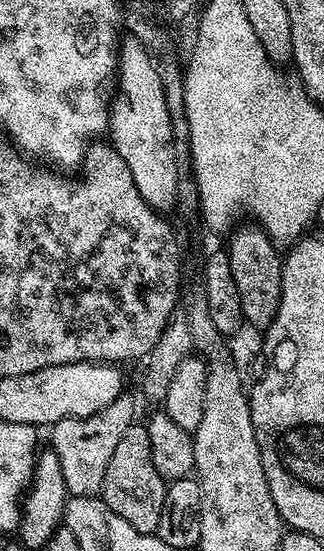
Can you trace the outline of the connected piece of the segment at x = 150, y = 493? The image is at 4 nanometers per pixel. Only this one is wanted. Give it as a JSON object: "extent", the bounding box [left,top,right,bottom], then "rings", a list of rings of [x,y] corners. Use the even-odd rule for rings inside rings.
{"extent":[102,423,168,534],"rings":[[[134,423],[118,439],[114,455],[110,455],[110,464],[106,467],[106,479],[102,490],[102,499],[134,531],[155,534],[160,528],[162,507],[166,499],[168,486],[154,468],[154,459],[150,459],[150,435],[147,424]]]}

